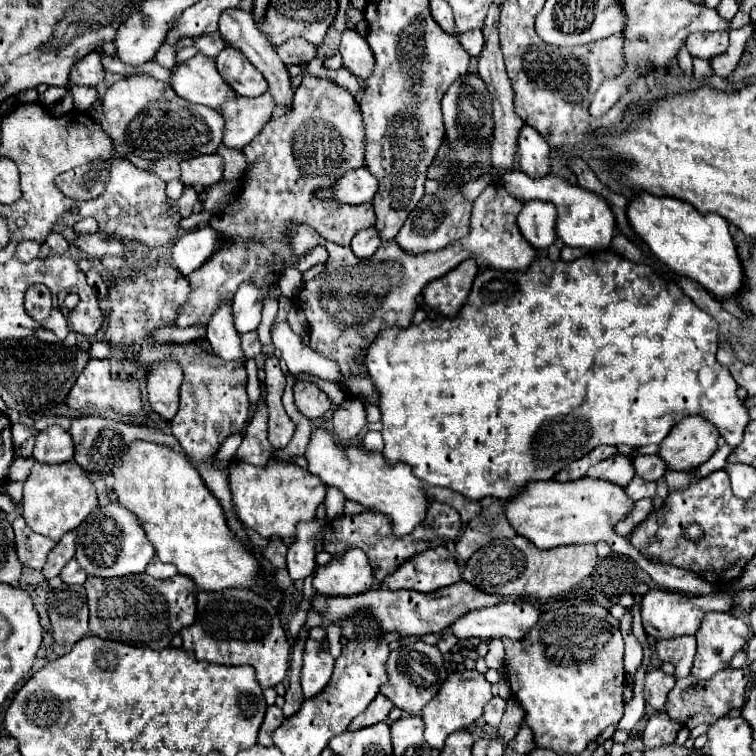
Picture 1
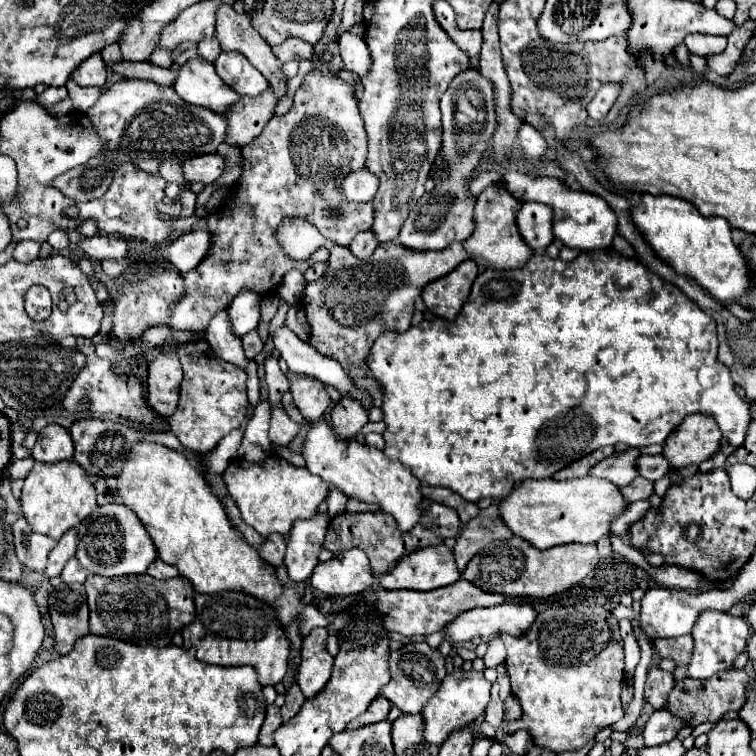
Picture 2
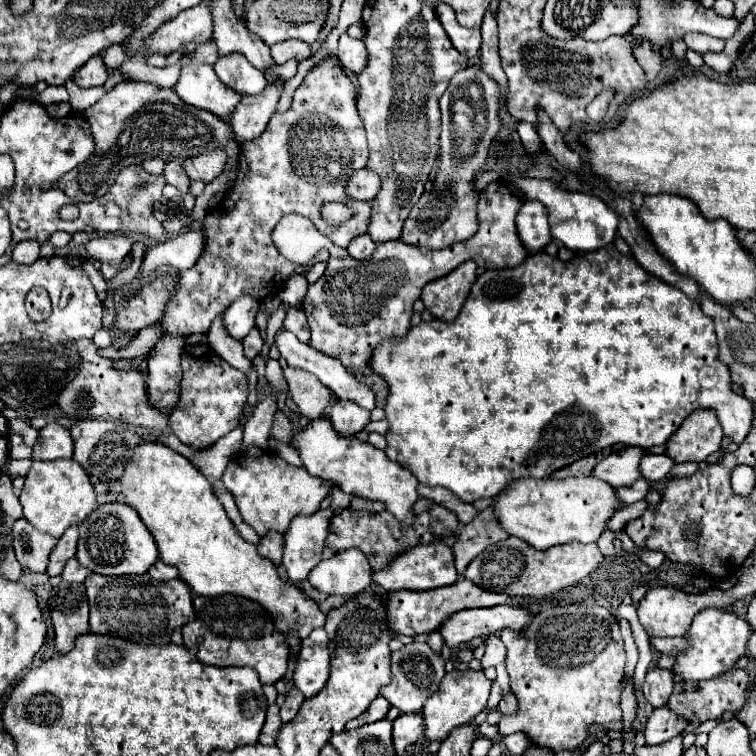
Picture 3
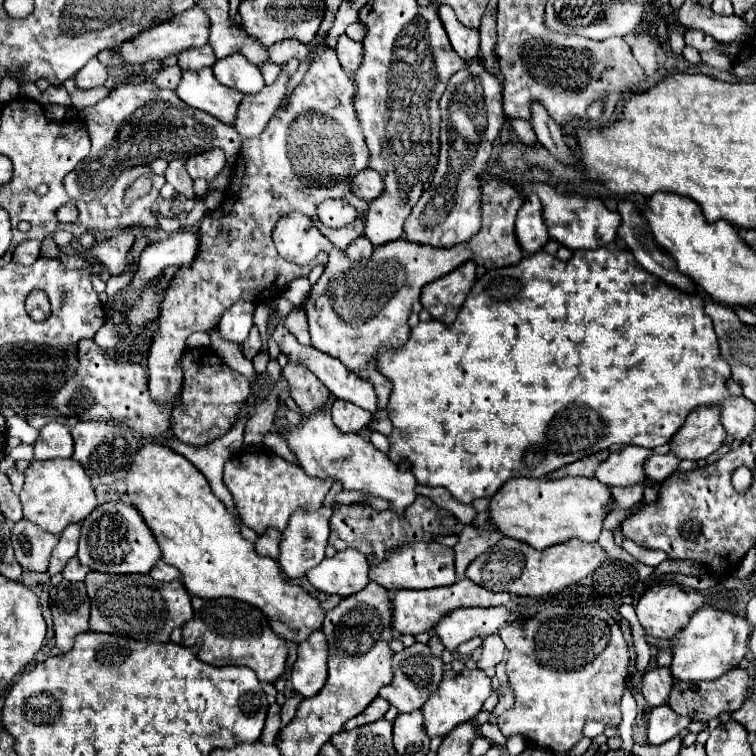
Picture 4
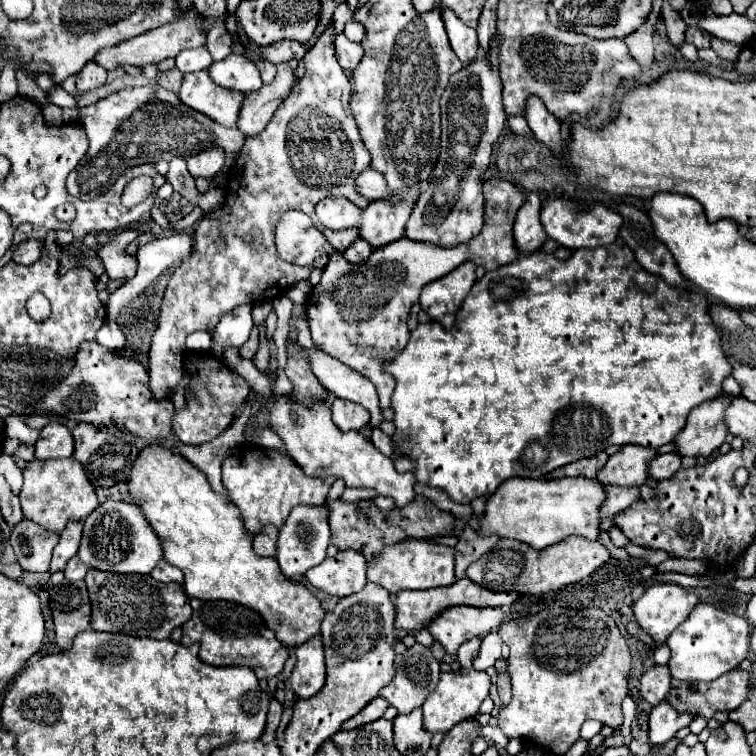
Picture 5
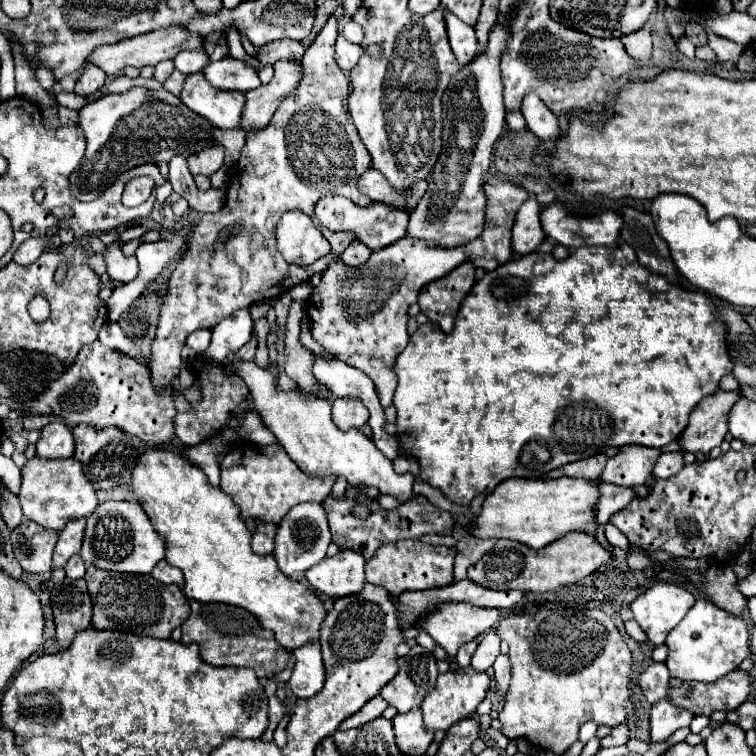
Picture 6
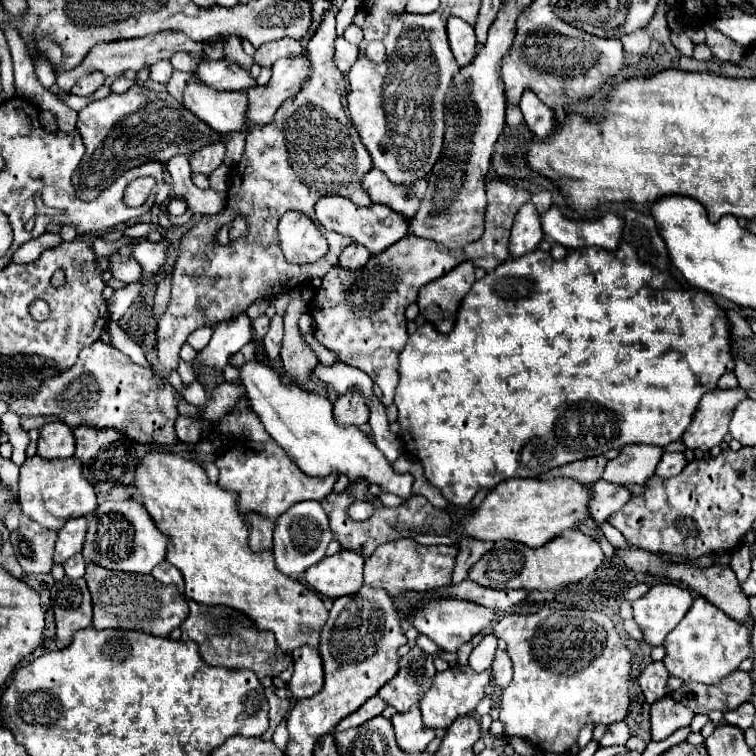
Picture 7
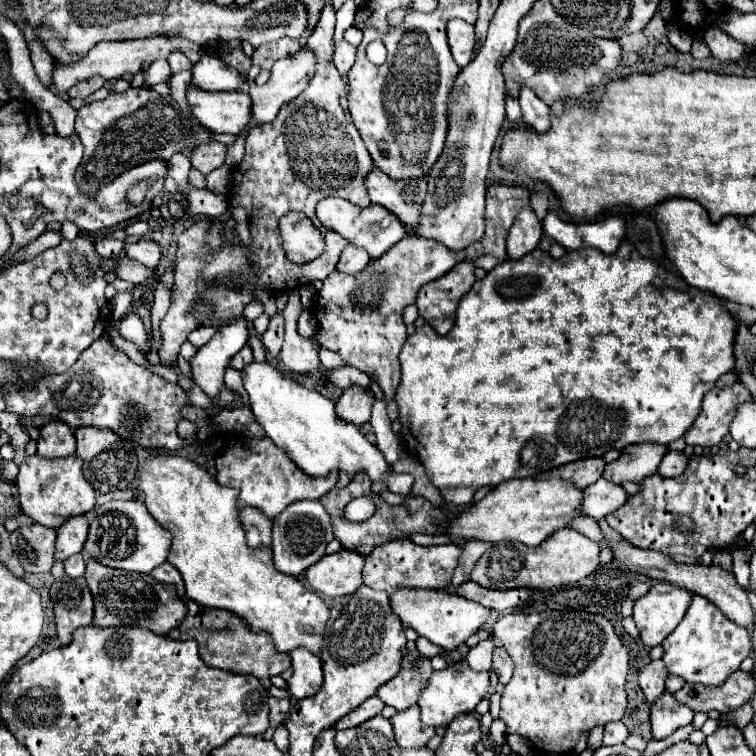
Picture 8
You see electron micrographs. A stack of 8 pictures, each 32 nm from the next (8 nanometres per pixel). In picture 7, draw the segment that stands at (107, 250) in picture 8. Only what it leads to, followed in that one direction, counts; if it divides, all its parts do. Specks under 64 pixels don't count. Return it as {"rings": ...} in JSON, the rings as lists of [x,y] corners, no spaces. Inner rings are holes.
{"rings":[[[94,238],[94,240],[92,240],[92,250],[94,250],[98,256],[108,256],[108,254],[112,254],[114,250],[120,250],[124,244],[128,244],[126,238],[120,238],[120,240],[116,240],[116,242],[104,242],[102,238]]]}

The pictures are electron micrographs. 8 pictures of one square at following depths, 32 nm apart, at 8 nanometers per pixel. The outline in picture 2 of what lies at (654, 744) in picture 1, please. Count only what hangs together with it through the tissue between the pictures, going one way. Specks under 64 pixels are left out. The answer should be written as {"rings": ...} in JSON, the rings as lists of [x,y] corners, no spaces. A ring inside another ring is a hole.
{"rings":[[[656,710],[644,726],[644,742],[646,746],[660,746],[672,742],[680,728],[684,728],[684,724],[676,720],[676,716],[672,716],[668,710]]]}

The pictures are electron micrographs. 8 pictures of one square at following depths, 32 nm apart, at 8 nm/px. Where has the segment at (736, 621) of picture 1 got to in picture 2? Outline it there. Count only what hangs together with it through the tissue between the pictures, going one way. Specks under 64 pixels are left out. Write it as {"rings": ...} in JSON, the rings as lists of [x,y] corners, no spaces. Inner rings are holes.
{"rings":[[[704,612],[704,616],[700,616],[700,620],[696,622],[692,636],[694,636],[694,654],[688,666],[688,676],[706,680],[720,670],[732,668],[734,658],[746,650],[750,628],[740,616],[732,616],[728,612]]]}

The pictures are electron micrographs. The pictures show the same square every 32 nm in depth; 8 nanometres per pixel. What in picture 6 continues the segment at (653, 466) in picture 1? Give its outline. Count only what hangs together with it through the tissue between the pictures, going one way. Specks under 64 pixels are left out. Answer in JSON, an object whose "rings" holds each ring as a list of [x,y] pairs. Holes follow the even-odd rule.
{"rings":[[[668,452],[668,454],[660,454],[660,458],[654,464],[652,476],[654,478],[670,478],[676,472],[680,472],[684,466],[682,462],[682,454],[680,452]]]}

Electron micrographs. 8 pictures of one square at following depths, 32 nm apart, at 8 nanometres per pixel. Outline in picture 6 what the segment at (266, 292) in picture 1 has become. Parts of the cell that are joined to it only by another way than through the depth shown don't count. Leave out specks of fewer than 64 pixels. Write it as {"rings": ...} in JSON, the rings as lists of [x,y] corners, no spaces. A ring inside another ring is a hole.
{"rings":[[[240,308],[238,312],[226,316],[214,330],[212,330],[212,342],[208,350],[202,354],[204,358],[224,364],[228,352],[240,350],[248,340],[252,332],[252,318],[248,308]]]}

